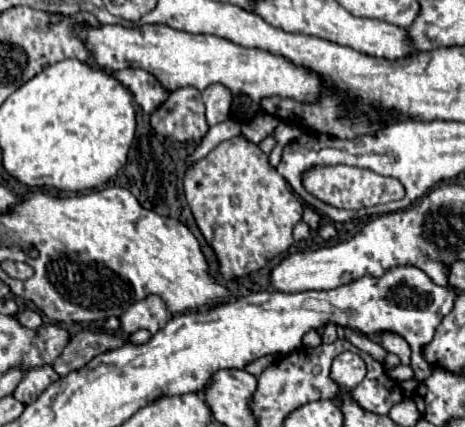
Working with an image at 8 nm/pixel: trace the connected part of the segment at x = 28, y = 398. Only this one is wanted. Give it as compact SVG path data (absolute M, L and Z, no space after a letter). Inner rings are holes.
M40 366L40 368L32 368L24 374L22 382L16 386L14 390L14 398L18 402L22 402L24 406L32 404L52 382L56 382L60 376L52 370L52 366Z

